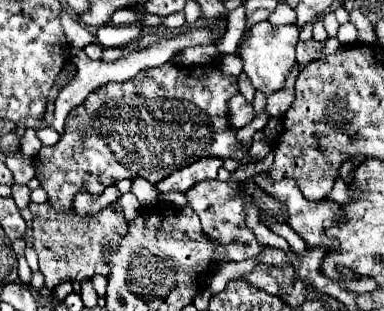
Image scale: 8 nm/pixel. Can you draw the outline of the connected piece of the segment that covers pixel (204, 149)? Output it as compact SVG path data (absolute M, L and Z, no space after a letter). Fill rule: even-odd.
M166 62L164 66L142 70L128 82L108 82L108 86L94 90L80 106L76 106L76 110L68 114L64 134L58 144L42 148L34 158L36 178L48 194L48 202L52 202L56 210L74 214L74 196L78 192L98 196L106 186L124 178L142 176L148 182L160 182L172 172L208 156L236 158L242 160L242 164L252 162L252 158L244 154L236 140L236 132L230 130L226 120L226 102L236 92L236 78L226 78L220 72L218 62L204 66L176 66Z

